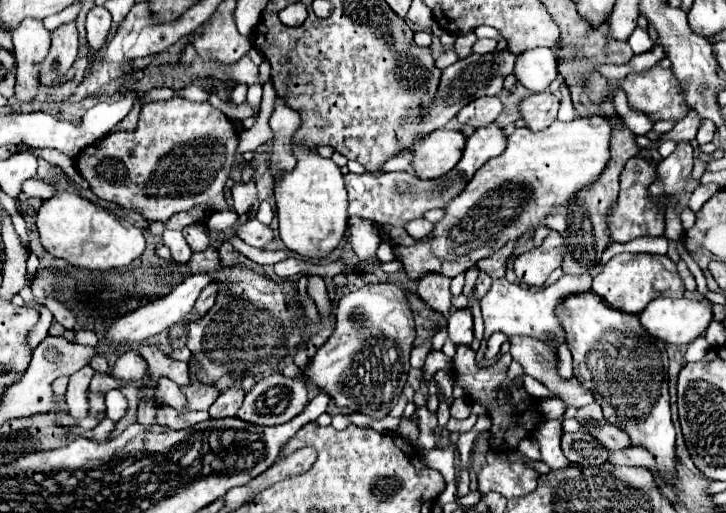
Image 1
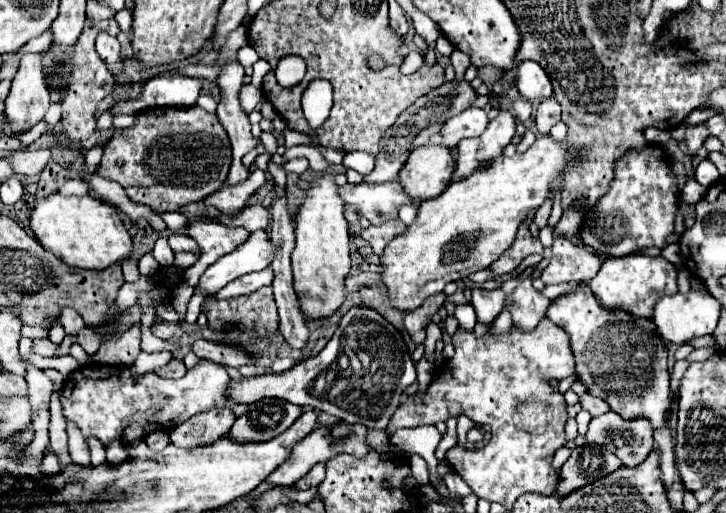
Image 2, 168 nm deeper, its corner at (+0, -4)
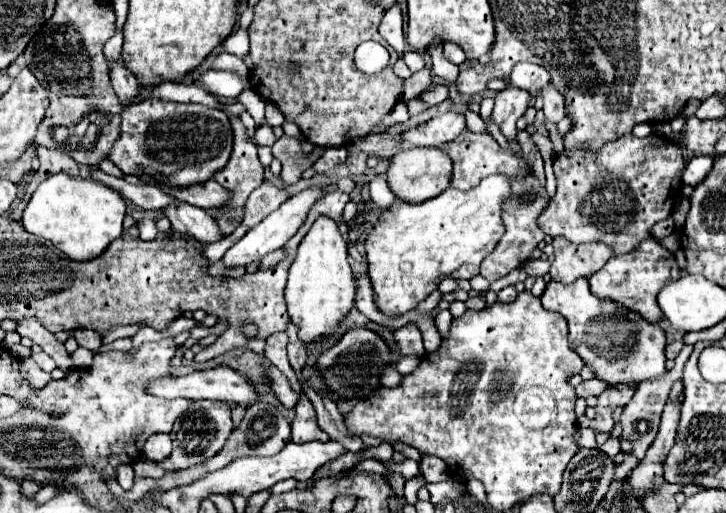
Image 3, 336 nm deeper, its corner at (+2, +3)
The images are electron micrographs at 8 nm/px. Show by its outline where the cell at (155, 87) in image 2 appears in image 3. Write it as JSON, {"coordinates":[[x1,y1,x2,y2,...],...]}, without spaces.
{"coordinates":[[208,71,200,75,200,83,204,89,214,93,216,97,226,97,226,99,236,99,242,91,252,89,244,77,230,73,230,71]]}

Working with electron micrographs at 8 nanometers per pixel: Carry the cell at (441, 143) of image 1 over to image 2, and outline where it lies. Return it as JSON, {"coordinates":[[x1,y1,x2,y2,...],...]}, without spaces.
{"coordinates":[[426,144,410,154,398,182,414,200,428,200,444,192,450,184,454,166,456,160,452,148]]}

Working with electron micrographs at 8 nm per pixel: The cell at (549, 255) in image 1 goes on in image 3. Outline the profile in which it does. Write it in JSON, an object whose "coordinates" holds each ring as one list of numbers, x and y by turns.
{"coordinates":[[564,237,552,241,554,245,554,261,550,267,550,275,560,283,574,283,578,277,590,277,606,261,614,255,612,247,606,243,572,243]]}

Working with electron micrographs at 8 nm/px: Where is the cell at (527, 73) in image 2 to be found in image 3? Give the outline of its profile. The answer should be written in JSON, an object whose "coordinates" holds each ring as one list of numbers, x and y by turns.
{"coordinates":[[518,63,510,75,510,83,520,89,526,89,528,93,538,93,548,81,550,73,534,63]]}

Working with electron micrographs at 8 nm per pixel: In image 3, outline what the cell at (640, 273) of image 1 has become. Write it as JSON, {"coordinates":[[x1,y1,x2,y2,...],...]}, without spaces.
{"coordinates":[[650,237,650,239,642,241,632,253,612,257,600,271,596,271,590,277,590,289,596,297,616,301,616,303,640,313,646,321,658,323,664,319,664,315,662,315,662,309,658,307,656,297,664,285,676,281,678,277,680,277,680,267,676,263,674,255,664,245,660,245,660,241]]}

